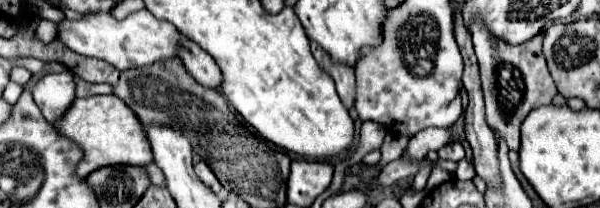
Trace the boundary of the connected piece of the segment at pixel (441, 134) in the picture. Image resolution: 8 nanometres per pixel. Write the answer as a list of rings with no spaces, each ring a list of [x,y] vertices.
[[[437,127],[423,129],[415,137],[411,137],[407,149],[403,151],[403,157],[409,157],[413,161],[419,161],[429,151],[433,151],[433,149],[439,151],[443,145],[447,145],[453,139],[453,135],[455,135],[455,129],[453,127],[449,127],[449,129],[437,129]]]

